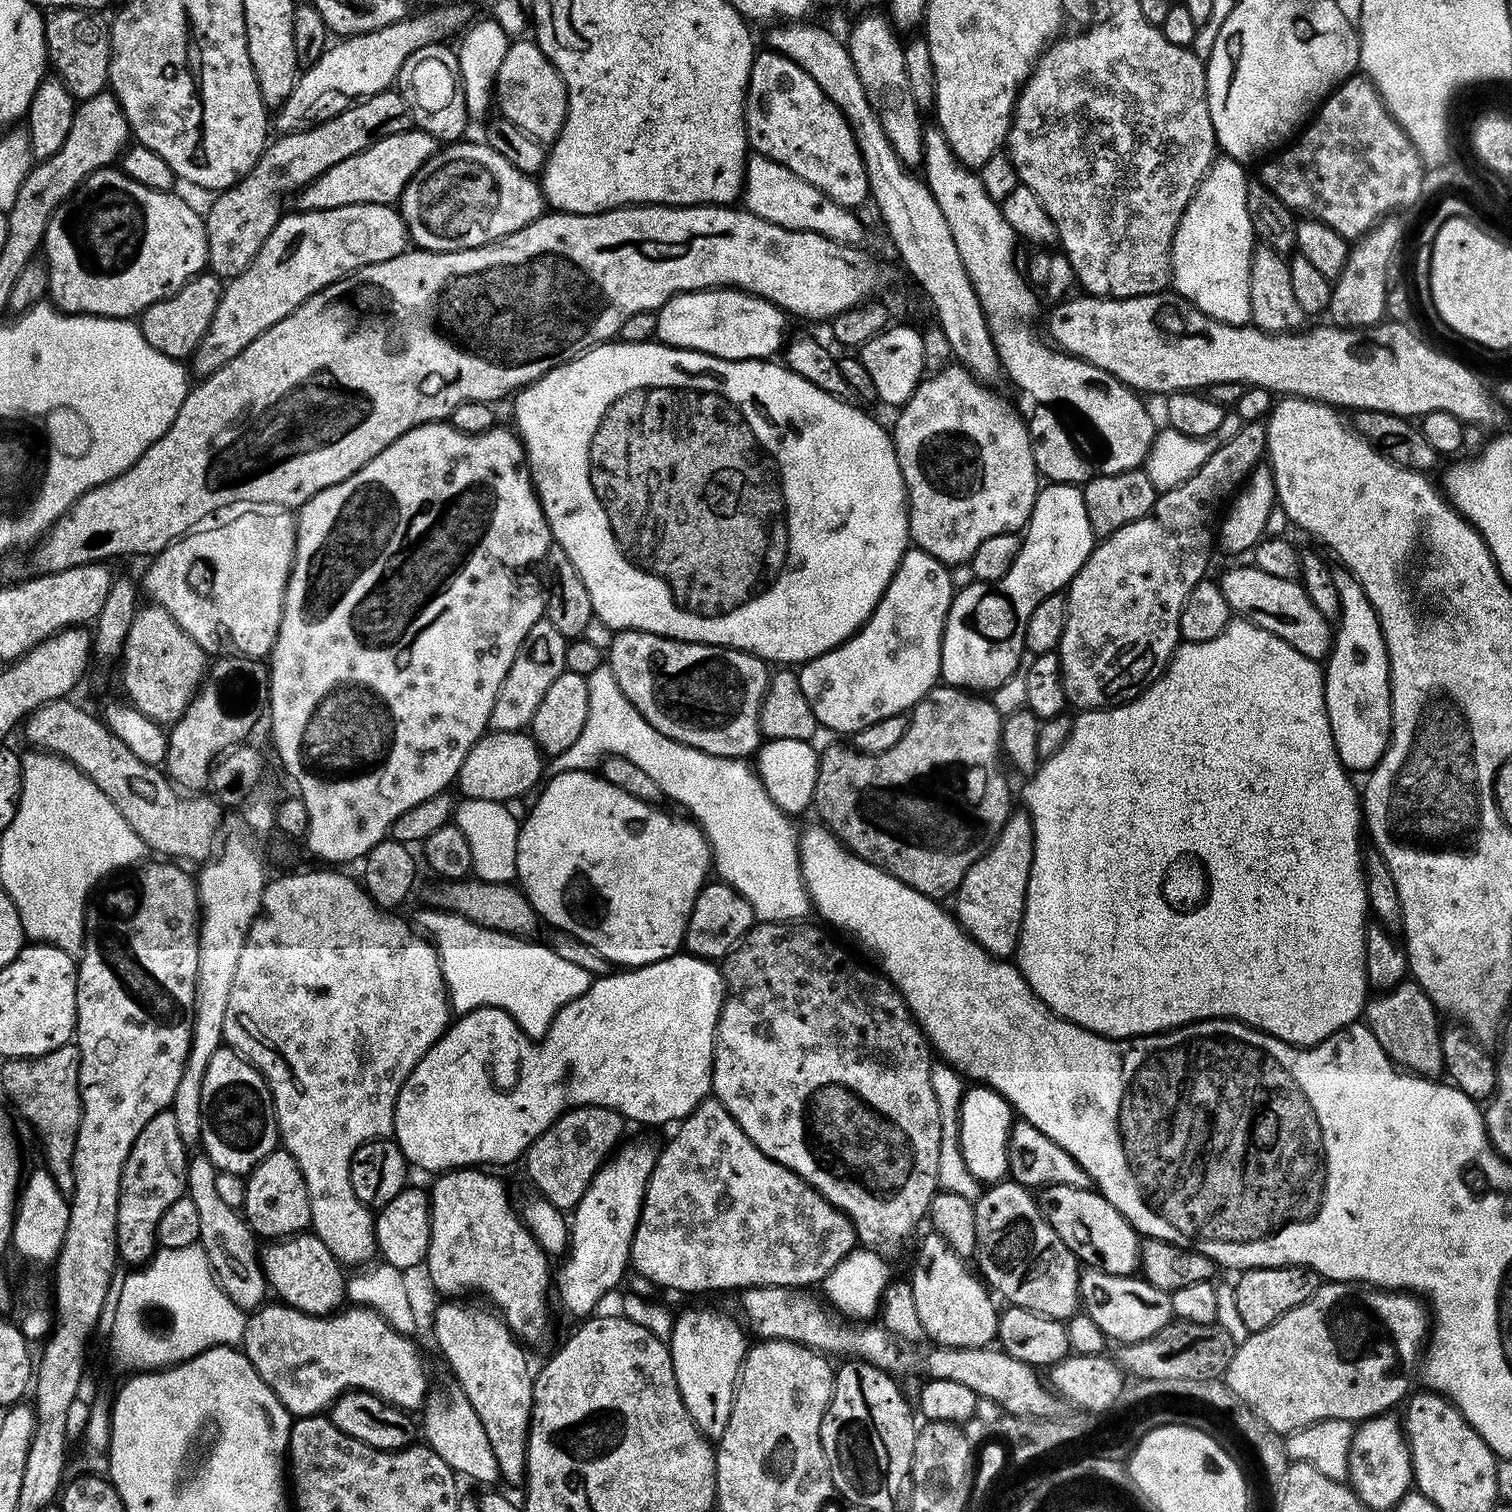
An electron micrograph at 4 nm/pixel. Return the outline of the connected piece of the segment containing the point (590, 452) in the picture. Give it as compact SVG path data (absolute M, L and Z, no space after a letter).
M605 342L605 343L602 343L602 344L598 344L598 345L596 345L596 347L595 347L595 348L589 348L589 349L588 349L588 351L586 351L586 352L581 352L581 353L580 353L580 355L578 355L578 356L575 356L575 358L574 358L574 359L572 359L572 360L568 360L568 361L566 361L566 363L565 363L565 364L560 364L560 365L559 365L559 366L557 366L557 368L551 368L551 370L550 370L550 371L548 371L548 372L547 372L547 373L546 373L546 374L545 374L545 376L543 376L543 377L542 377L542 378L538 378L538 379L537 379L537 380L536 380L536 381L534 381L534 382L533 382L533 384L529 384L529 385L528 385L528 387L526 387L526 388L521 388L521 389L519 389L519 391L517 391L517 392L516 392L516 393L515 393L515 396L514 396L514 399L513 399L513 400L512 400L512 401L511 401L511 403L512 403L512 402L513 402L513 404L512 404L512 420L513 420L513 422L512 422L512 421L511 421L511 423L512 423L512 424L513 424L513 425L514 425L514 431L515 431L515 433L516 433L516 435L517 435L517 436L519 436L519 438L520 438L520 442L521 442L521 444L523 444L523 445L524 445L524 458L525 458L525 460L527 460L527 461L528 461L528 472L529 472L529 474L531 474L531 476L532 476L532 487L533 487L533 488L535 488L535 489L536 489L536 497L537 497L537 498L539 498L539 499L540 499L540 505L541 505L541 506L542 506L542 510L543 510L543 511L544 511L544 517L545 517L545 518L546 518L546 522L547 522L547 523L548 523L548 529L549 529L549 530L551 530L551 531L552 531L552 538L553 538L553 541L555 541L555 543L558 543L558 544L560 544L560 545L561 545L561 546L562 546L562 550L566 550L566 554L567 554L567 555L568 555L568 557L569 557L569 558L570 558L570 562L574 562L574 570L578 570L578 574L579 574L579 575L580 575L580 577L581 577L581 578L582 578L582 582L586 582L586 590L590 590L590 602L591 602L591 603L592 603L592 615L593 615L593 617L595 617L595 619L596 619L596 620L597 620L597 621L599 621L599 623L600 623L600 620L601 620L601 622L602 622L602 623L604 623L604 624L605 624L605 626L606 626L606 627L608 627L608 628L612 628L612 629L611 629L611 630L623 630L623 629L626 629L626 628L634 628L634 629L636 629L636 631L637 631L637 632L653 632L653 633L654 633L654 634L658 634L658 635L659 635L659 636L669 636L669 637L670 637L670 638L674 638L674 639L675 639L675 640L685 640L685 641L686 641L686 642L698 642L698 643L699 643L699 644L721 644L721 645L722 645L722 646L726 646L726 647L727 647L727 648L742 648L742 649L745 649L745 650L747 650L747 651L749 651L749 652L753 652L753 653L754 653L754 655L755 655L755 656L758 656L758 657L760 657L760 659L761 659L761 660L763 660L763 661L765 661L765 662L773 662L773 661L772 661L772 660L777 660L777 662L778 662L778 663L780 663L780 664L777 664L777 665L780 665L780 666L800 666L800 665L803 665L803 664L804 664L804 663L805 663L805 662L807 662L807 661L810 661L810 660L813 660L813 659L814 659L814 657L816 657L816 656L821 656L821 655L822 655L822 654L826 654L826 653L827 653L827 652L828 652L828 651L830 651L830 649L831 649L831 648L836 648L836 647L837 647L837 646L839 646L839 644L843 644L843 643L844 643L844 641L846 641L846 640L848 640L848 639L849 639L849 638L851 638L851 637L852 637L852 636L853 636L853 634L854 634L854 633L855 633L855 632L859 632L859 631L860 631L860 629L861 629L861 628L863 628L863 627L864 627L864 623L865 623L865 622L866 622L866 621L867 621L867 620L868 620L868 619L870 619L870 618L871 618L871 617L872 617L872 611L873 611L873 610L874 610L874 609L876 609L876 607L877 607L877 606L878 606L878 602L879 602L879 601L880 601L880 599L881 599L881 598L882 598L882 594L883 594L883 593L884 593L884 591L886 591L886 589L887 589L887 588L888 588L888 587L889 587L889 586L890 586L890 582L891 582L891 581L892 581L892 579L893 579L893 578L894 578L894 574L895 574L895 573L896 573L896 567L897 567L897 566L899 566L899 565L900 565L900 560L901 560L901 559L902 559L902 557L903 557L903 556L904 556L904 554L905 554L905 552L907 552L907 551L908 551L908 549L909 549L909 547L910 547L910 537L909 537L909 535L908 535L908 501L907 501L907 499L906 499L906 497L905 497L905 495L904 495L904 479L903 479L903 478L902 478L902 470L901 470L901 469L900 469L900 467L899 467L899 466L898 466L898 458L897 458L897 457L896 457L896 451L895 451L895 450L894 450L894 446L893 446L893 445L892 445L892 437L891 437L891 435L890 435L890 432L889 432L889 429L888 429L888 428L887 428L887 427L886 427L886 428L885 428L885 429L884 429L884 428L883 428L883 426L882 426L882 425L880 425L880 424L879 424L879 422L878 422L878 421L876 421L876 420L875 420L875 418L874 418L874 417L872 417L872 416L867 416L867 414L866 414L866 413L864 413L864 412L863 412L863 410L862 410L862 409L860 409L860 408L855 408L855 406L854 406L854 405L855 405L855 403L852 403L852 402L849 402L849 401L846 401L846 400L839 400L839 399L838 399L838 398L837 398L837 397L836 397L836 396L831 396L831 395L830 395L830 394L826 394L826 390L818 390L818 386L814 386L814 385L813 385L813 384L811 384L811 383L810 383L810 382L806 382L806 378L802 378L802 377L801 377L801 376L799 376L799 375L798 375L798 374L794 374L794 373L793 373L793 372L791 372L791 370L790 370L790 369L788 369L788 368L787 368L787 366L785 366L785 365L784 365L784 364L783 364L783 363L780 363L780 364L772 364L772 363L776 363L776 362L769 362L769 361L768 361L768 360L767 360L767 359L763 359L763 360L723 360L723 359L722 359L722 358L718 358L718 357L717 357L717 356L708 356L708 355L707 355L707 354L706 354L706 353L705 353L705 352L692 352L692 351L690 351L690 349L688 349L688 348L670 348L670 347L668 347L668 345L667 345L667 344L661 344L661 343L659 343L659 342L649 342L649 343L646 343L646 344L625 344L625 343L623 343L623 342Z

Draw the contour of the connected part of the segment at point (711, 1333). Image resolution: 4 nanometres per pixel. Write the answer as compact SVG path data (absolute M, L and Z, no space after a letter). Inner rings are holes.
M696 1308L693 1312L679 1313L672 1331L670 1351L682 1402L694 1426L698 1426L700 1433L713 1442L719 1441L726 1430L726 1422L730 1422L740 1368L750 1347L745 1329L737 1324L724 1312Z

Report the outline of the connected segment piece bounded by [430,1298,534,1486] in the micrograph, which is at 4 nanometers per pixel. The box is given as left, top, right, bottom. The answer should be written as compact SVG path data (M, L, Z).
M452 1298L449 1299L447 1302L440 1302L437 1303L436 1306L436 1312L433 1315L433 1328L431 1330L430 1336L431 1339L436 1339L436 1346L440 1350L441 1354L444 1355L444 1360L446 1363L448 1363L448 1368L450 1371L453 1372L454 1375L456 1375L456 1380L458 1383L460 1383L459 1391L463 1393L463 1395L467 1396L468 1401L470 1402L470 1406L474 1406L474 1414L478 1414L478 1419L481 1420L482 1426L486 1430L486 1438L490 1442L490 1450L494 1450L494 1458L498 1462L498 1470L500 1471L500 1480L503 1481L503 1483L508 1484L517 1484L517 1486L523 1485L524 1482L524 1471L526 1470L526 1450L528 1449L528 1431L530 1430L530 1418L532 1417L532 1381L534 1379L534 1372L533 1369L528 1369L528 1356L526 1353L523 1352L525 1349L522 1347L521 1341L517 1340L515 1336L512 1335L511 1330L508 1328L507 1324L504 1323L503 1319L491 1307L483 1306L484 1308L479 1308L476 1304L464 1304L468 1302L461 1302L459 1299Z

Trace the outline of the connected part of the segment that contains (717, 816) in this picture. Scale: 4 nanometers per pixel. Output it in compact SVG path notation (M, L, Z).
M605 662L594 674L587 676L590 690L590 710L586 710L586 726L582 726L582 734L578 734L574 746L570 750L562 750L562 754L551 757L546 764L549 777L563 772L590 772L599 765L606 756L621 756L634 766L639 766L654 782L657 793L661 797L669 796L676 804L685 808L683 811L704 831L708 845L712 847L712 863L714 872L725 884L734 886L746 902L754 910L757 921L765 924L787 924L800 922L810 912L808 891L804 885L804 875L800 869L800 838L792 825L793 817L782 811L770 798L766 786L751 763L744 758L730 756L711 756L694 746L686 746L674 738L666 738L637 710L630 698L622 694L622 686L618 686L618 678L614 678L612 668Z

